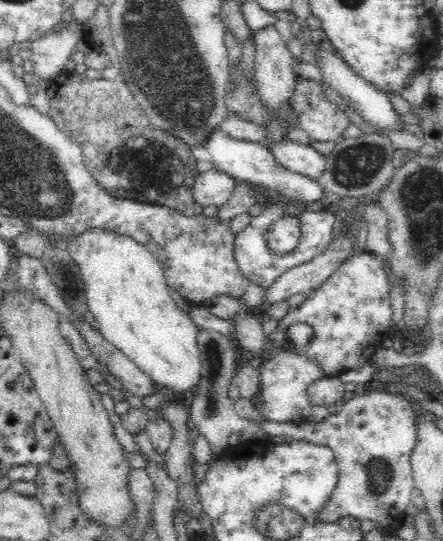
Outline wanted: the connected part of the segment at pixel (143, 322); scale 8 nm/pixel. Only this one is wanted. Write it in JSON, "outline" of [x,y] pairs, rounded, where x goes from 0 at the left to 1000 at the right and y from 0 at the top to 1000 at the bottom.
{"outline":[[[194,423],[187,431],[163,434],[149,444],[144,458],[181,499],[190,521],[196,575],[212,582],[230,623],[298,665],[350,710],[372,713],[391,725],[438,721],[451,702],[454,680],[445,640],[449,608],[424,582],[400,569],[363,484],[298,438],[235,423]]]}

